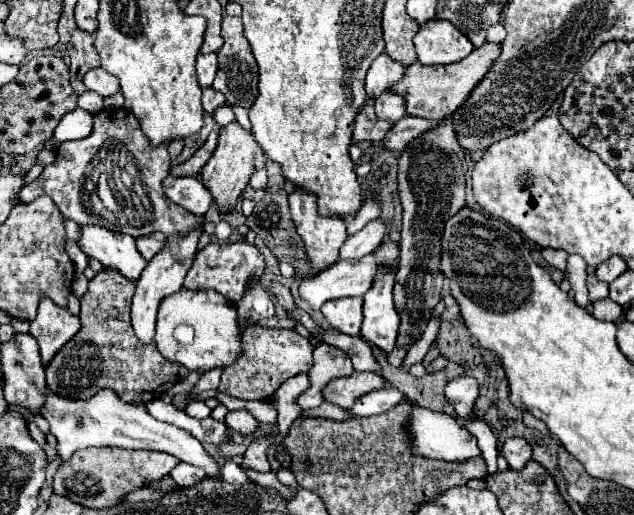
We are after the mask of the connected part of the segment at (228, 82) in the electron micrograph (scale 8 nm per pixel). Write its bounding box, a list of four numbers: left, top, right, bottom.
[212,16,258,108]

